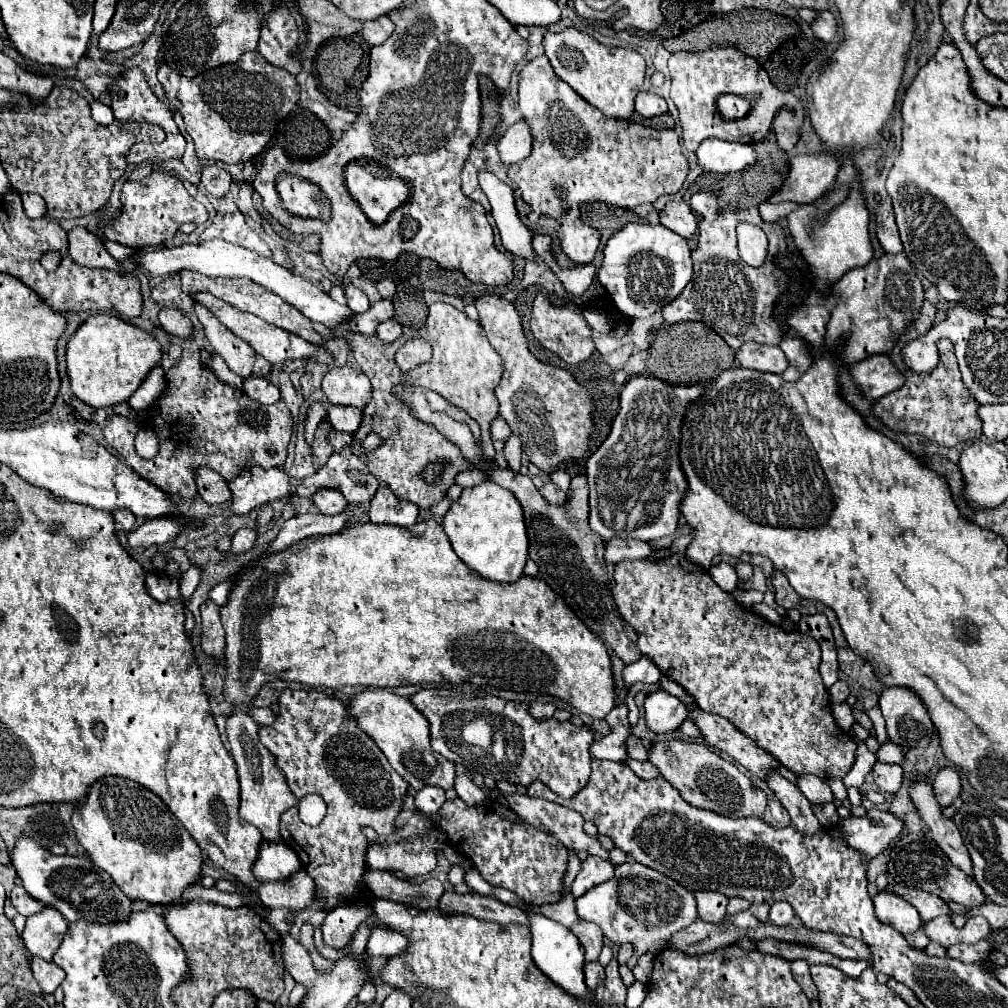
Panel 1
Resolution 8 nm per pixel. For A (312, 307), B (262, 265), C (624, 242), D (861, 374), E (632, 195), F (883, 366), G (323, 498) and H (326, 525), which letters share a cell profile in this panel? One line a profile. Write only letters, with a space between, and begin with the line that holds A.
A B
C
D F
E
G
H

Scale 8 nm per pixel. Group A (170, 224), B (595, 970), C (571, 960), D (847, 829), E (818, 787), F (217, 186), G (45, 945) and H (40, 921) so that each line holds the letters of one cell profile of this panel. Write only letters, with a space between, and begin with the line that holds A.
A
B
C
D
E
F
G H

